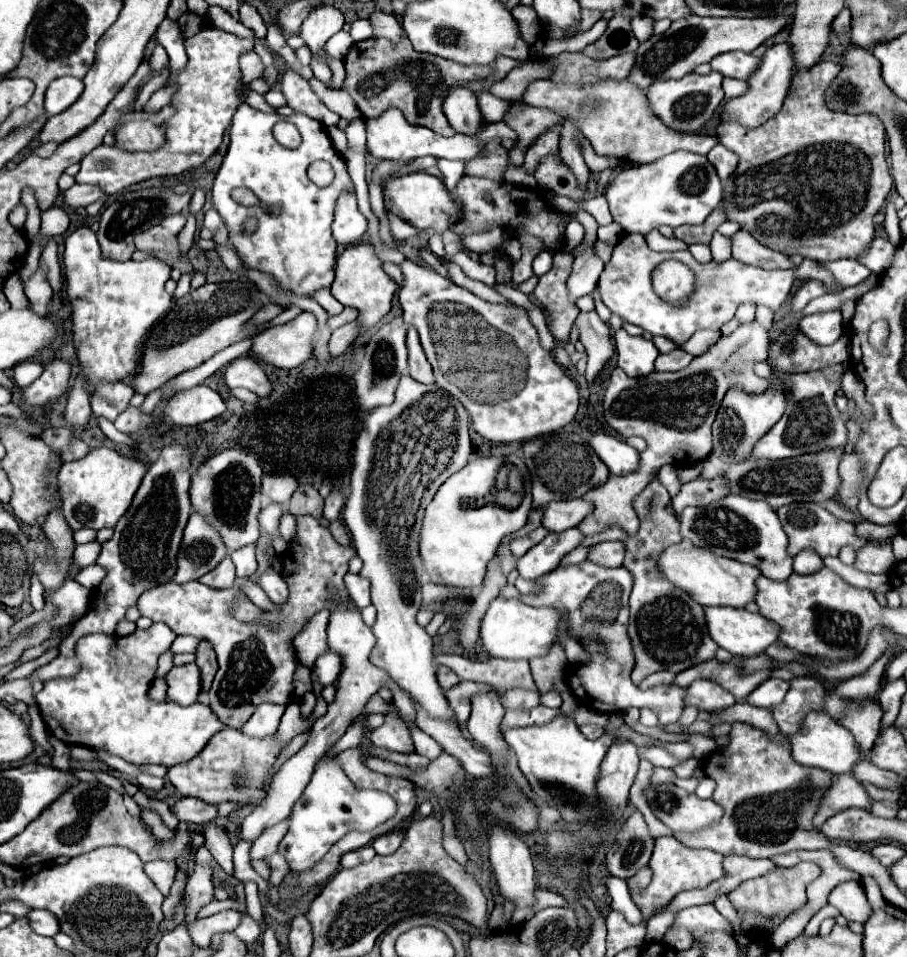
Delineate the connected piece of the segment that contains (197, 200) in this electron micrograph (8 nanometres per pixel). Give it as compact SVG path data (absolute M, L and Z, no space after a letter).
M195 190L193 196L191 196L191 202L189 202L189 214L197 216L197 212L203 208L203 202L205 202L205 192L203 190Z

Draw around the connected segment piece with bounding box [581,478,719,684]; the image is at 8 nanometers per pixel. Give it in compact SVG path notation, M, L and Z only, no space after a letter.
M653 478L635 500L635 508L641 520L637 534L633 536L625 534L625 530L621 530L617 524L611 524L599 534L585 536L581 542L585 547L611 540L619 540L625 544L623 566L633 574L633 592L629 596L629 606L631 606L629 638L633 642L633 652L635 652L635 668L633 668L635 684L657 670L671 670L677 674L693 664L715 658L715 652L719 648L707 634L703 608L697 602L693 602L689 594L685 594L685 590L679 590L671 582L667 582L665 576L657 570L657 556L667 546L681 542L679 518L669 510L670 502L671 496L666 488L657 478Z

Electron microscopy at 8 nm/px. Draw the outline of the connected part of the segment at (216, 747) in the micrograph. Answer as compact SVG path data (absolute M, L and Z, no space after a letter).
M225 728L205 744L205 750L201 750L203 756L195 756L189 762L169 768L167 778L181 796L195 796L209 804L237 802L241 806L255 806L265 800L271 786L271 770L285 746L287 744L279 742L275 736L249 738L239 730Z

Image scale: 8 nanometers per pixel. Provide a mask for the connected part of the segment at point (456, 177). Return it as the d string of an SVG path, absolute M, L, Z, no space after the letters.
M441 158L441 160L437 162L437 168L439 168L441 174L443 174L443 184L447 186L449 192L453 192L455 186L457 186L457 182L459 182L461 176L463 176L465 162L453 162L453 160L443 160L443 158Z

